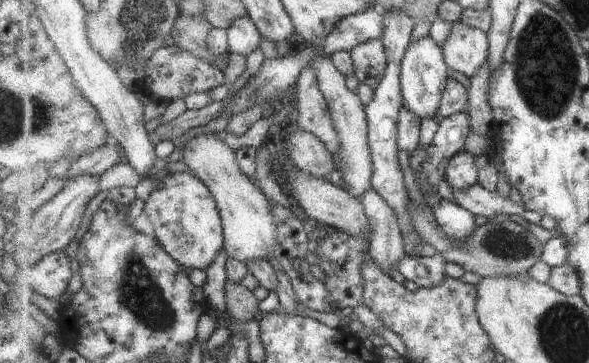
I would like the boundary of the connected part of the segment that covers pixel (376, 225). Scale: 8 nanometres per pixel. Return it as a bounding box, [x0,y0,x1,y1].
[361,188,406,273]

